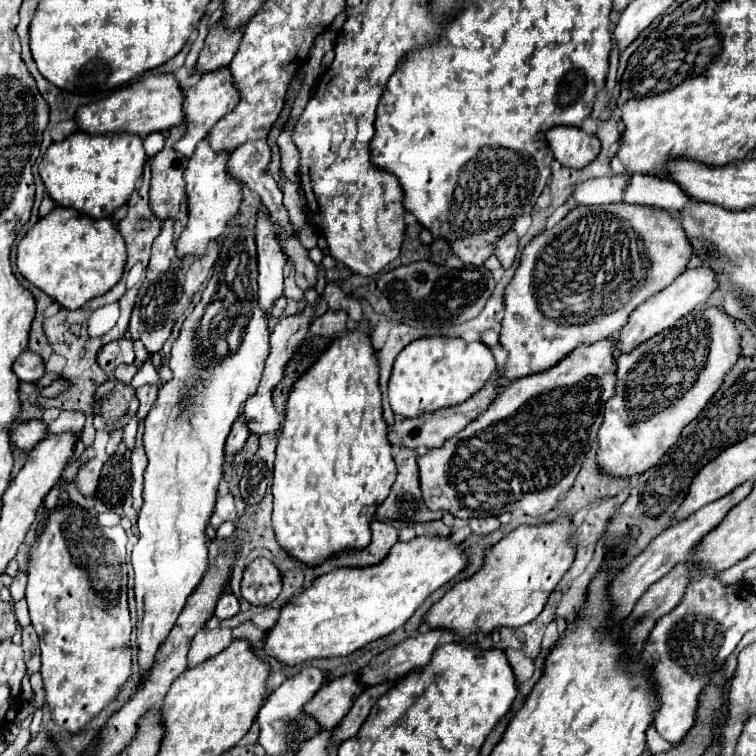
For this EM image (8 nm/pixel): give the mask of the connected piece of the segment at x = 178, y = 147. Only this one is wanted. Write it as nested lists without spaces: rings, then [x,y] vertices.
[[[227,67],[203,75],[199,79],[199,83],[193,85],[193,87],[189,87],[187,93],[185,93],[185,123],[187,123],[187,133],[181,137],[181,141],[175,143],[175,151],[179,151],[185,157],[191,157],[193,151],[195,151],[195,147],[197,147],[197,143],[211,131],[211,127],[223,115],[227,115],[239,103],[239,99],[241,99],[239,89],[235,87],[231,71]]]

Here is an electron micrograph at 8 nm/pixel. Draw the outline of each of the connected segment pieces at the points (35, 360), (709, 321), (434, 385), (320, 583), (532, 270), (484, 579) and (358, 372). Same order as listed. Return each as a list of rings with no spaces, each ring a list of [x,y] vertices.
[[[23,351],[19,355],[19,359],[15,361],[15,365],[13,365],[13,371],[15,371],[15,375],[21,381],[37,383],[43,377],[43,373],[45,373],[45,363],[43,363],[43,359],[37,353]]]
[[[703,307],[687,313],[675,327],[653,335],[639,347],[617,359],[617,383],[615,397],[605,403],[605,417],[599,427],[599,451],[597,461],[605,473],[627,477],[647,471],[657,465],[659,459],[673,447],[687,423],[691,423],[703,407],[711,401],[711,395],[719,391],[727,371],[741,357],[741,333],[737,321],[717,307]]]
[[[421,337],[415,339],[415,343],[409,343],[393,365],[389,403],[395,415],[401,417],[415,417],[459,405],[477,393],[495,371],[495,357],[483,341],[465,341],[461,337]]]
[[[415,537],[409,543],[395,543],[387,553],[383,563],[375,567],[341,567],[333,569],[313,581],[309,589],[305,589],[295,601],[289,601],[281,607],[281,615],[273,629],[267,631],[263,641],[263,651],[269,657],[275,657],[285,667],[303,665],[313,659],[321,657],[339,657],[349,655],[367,643],[393,633],[395,629],[403,627],[405,621],[415,613],[415,609],[439,587],[451,581],[459,571],[467,565],[467,555],[463,549],[449,539],[439,537]]]
[[[611,203],[587,209],[587,217],[585,207],[569,211],[557,225],[539,233],[523,249],[521,265],[505,291],[501,345],[507,349],[509,361],[503,367],[501,385],[553,367],[579,343],[595,343],[597,339],[605,339],[621,331],[635,307],[671,285],[675,277],[687,269],[691,257],[693,247],[683,231],[681,219],[673,217],[665,209]]]
[[[567,517],[541,525],[519,525],[509,535],[505,535],[499,543],[495,543],[491,551],[485,551],[485,561],[483,561],[485,565],[475,575],[471,575],[469,579],[457,583],[451,591],[447,591],[445,597],[439,603],[435,603],[431,611],[425,615],[425,621],[433,629],[447,627],[453,631],[461,631],[461,635],[469,635],[471,631],[477,629],[491,633],[497,627],[521,627],[533,621],[541,613],[549,593],[555,589],[555,585],[561,581],[565,571],[573,563],[575,547],[577,547],[573,535],[575,535],[573,521]]]
[[[353,329],[331,339],[311,367],[297,377],[287,395],[285,423],[275,453],[273,529],[279,545],[305,565],[321,565],[343,549],[367,547],[371,541],[369,523],[397,475],[381,409],[379,357],[367,331]]]

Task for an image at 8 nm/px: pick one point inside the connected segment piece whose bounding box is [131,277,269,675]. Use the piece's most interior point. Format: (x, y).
(185, 431)

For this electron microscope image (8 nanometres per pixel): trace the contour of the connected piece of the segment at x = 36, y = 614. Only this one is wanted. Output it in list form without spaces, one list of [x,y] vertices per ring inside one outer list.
[[[61,505],[57,507],[47,523],[43,533],[35,539],[33,547],[31,547],[31,561],[27,567],[29,573],[29,581],[27,581],[27,603],[29,603],[29,615],[31,615],[31,623],[37,631],[37,635],[41,637],[41,677],[43,677],[43,691],[45,691],[45,703],[51,711],[51,719],[53,723],[57,723],[61,729],[71,731],[73,735],[79,733],[91,719],[95,719],[95,715],[99,715],[109,703],[113,703],[123,687],[123,683],[127,683],[131,679],[131,645],[129,645],[129,637],[131,637],[131,619],[129,619],[129,607],[127,607],[127,533],[121,525],[115,527],[103,527],[97,521],[97,513],[93,509],[83,509],[79,505]]]

